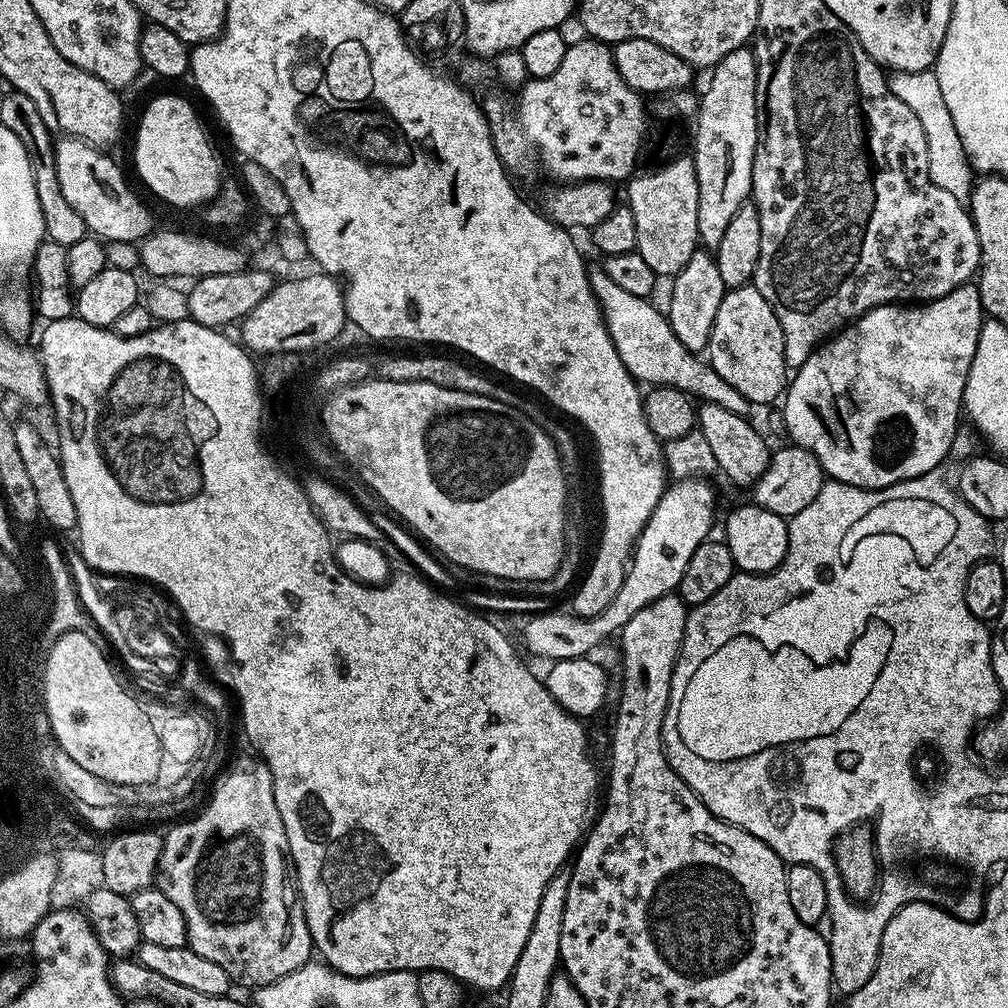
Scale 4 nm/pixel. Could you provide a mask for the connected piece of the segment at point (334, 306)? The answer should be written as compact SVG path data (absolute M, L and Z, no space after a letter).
M319 274L320 276L300 276L297 280L284 280L273 287L270 294L266 294L266 298L262 298L262 302L258 302L258 306L254 306L254 310L250 310L250 314L244 317L241 323L242 338L244 339L243 347L247 349L249 353L267 354L275 352L301 352L307 353L307 348L316 348L319 344L328 344L340 331L343 330L344 324L348 320L348 311L344 305L344 288L342 287L341 281L337 277L329 276L327 274Z

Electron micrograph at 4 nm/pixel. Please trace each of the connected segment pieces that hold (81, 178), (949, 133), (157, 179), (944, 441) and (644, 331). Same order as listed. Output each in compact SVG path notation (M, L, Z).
M64 136L55 141L56 149L56 169L58 170L58 183L62 185L62 194L66 197L66 202L82 214L82 222L86 222L91 235L107 242L117 240L118 242L139 242L153 231L152 216L148 213L148 208L132 193L130 185L124 181L124 172L107 156L107 151L101 150L78 137Z
M935 71L927 72L892 72L888 76L890 90L922 122L922 134L926 134L926 154L928 155L928 173L934 186L942 186L942 190L954 194L961 202L971 197L974 187L974 169L972 161L962 146L962 138L958 138L958 130L954 126L954 118L950 118L950 109L942 99L942 86L938 86Z
M156 96L145 106L136 128L136 172L158 199L176 208L199 209L216 199L222 183L220 160L190 101Z
M969 282L961 288L955 288L950 294L946 294L937 300L927 302L883 304L877 308L871 308L866 314L862 314L851 324L845 324L839 332L824 341L820 347L813 350L810 358L801 368L795 369L790 383L782 397L784 404L784 428L793 445L797 448L810 450L818 458L825 477L837 480L850 486L859 488L885 488L891 484L897 484L910 478L926 476L937 471L936 468L948 452L953 451L954 441L958 431L960 416L962 420L962 405L964 403L964 387L968 381L970 362L974 362L974 350L978 346L978 334L984 325L986 313L980 301L980 289L975 283Z
M600 266L589 271L588 281L600 309L604 311L604 325L608 328L614 348L618 350L618 358L622 358L626 370L630 370L641 385L677 388L693 398L701 396L701 401L717 404L742 417L747 417L748 411L753 411L753 404L742 398L742 394L738 394L738 390L734 390L726 378L719 376L707 359L688 351L682 342L678 342L678 334L674 334L667 315L661 309L659 312L651 304L651 299L622 290L622 286L616 285L610 274L606 274Z

